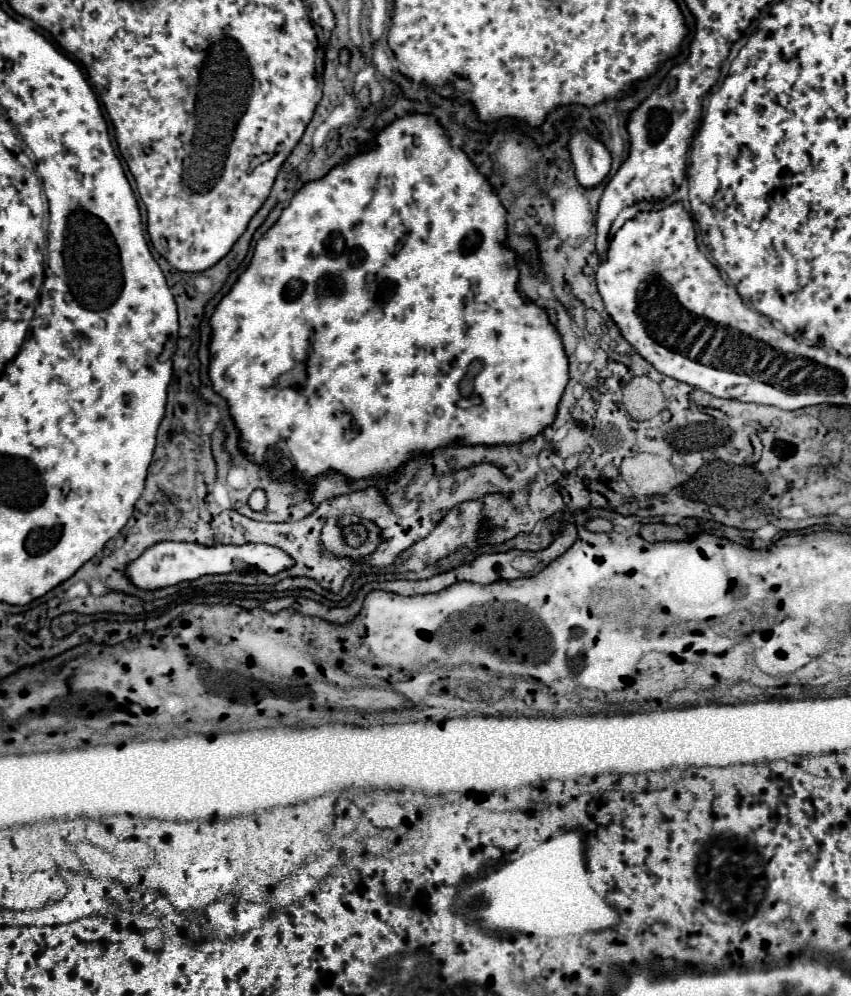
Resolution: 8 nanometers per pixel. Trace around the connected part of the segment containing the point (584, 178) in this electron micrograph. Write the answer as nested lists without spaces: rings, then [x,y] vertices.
[[[585,130],[573,135],[573,140],[569,142],[569,152],[577,182],[583,188],[599,186],[611,170],[611,154]]]

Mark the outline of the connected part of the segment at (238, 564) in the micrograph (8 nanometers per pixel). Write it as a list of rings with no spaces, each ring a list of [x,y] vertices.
[[[159,542],[147,548],[135,562],[127,566],[131,582],[143,590],[157,590],[179,584],[183,580],[195,580],[205,574],[227,574],[227,572],[251,572],[263,570],[265,574],[277,574],[293,566],[293,558],[279,548],[267,544],[243,544],[243,546],[201,546],[189,542]]]

